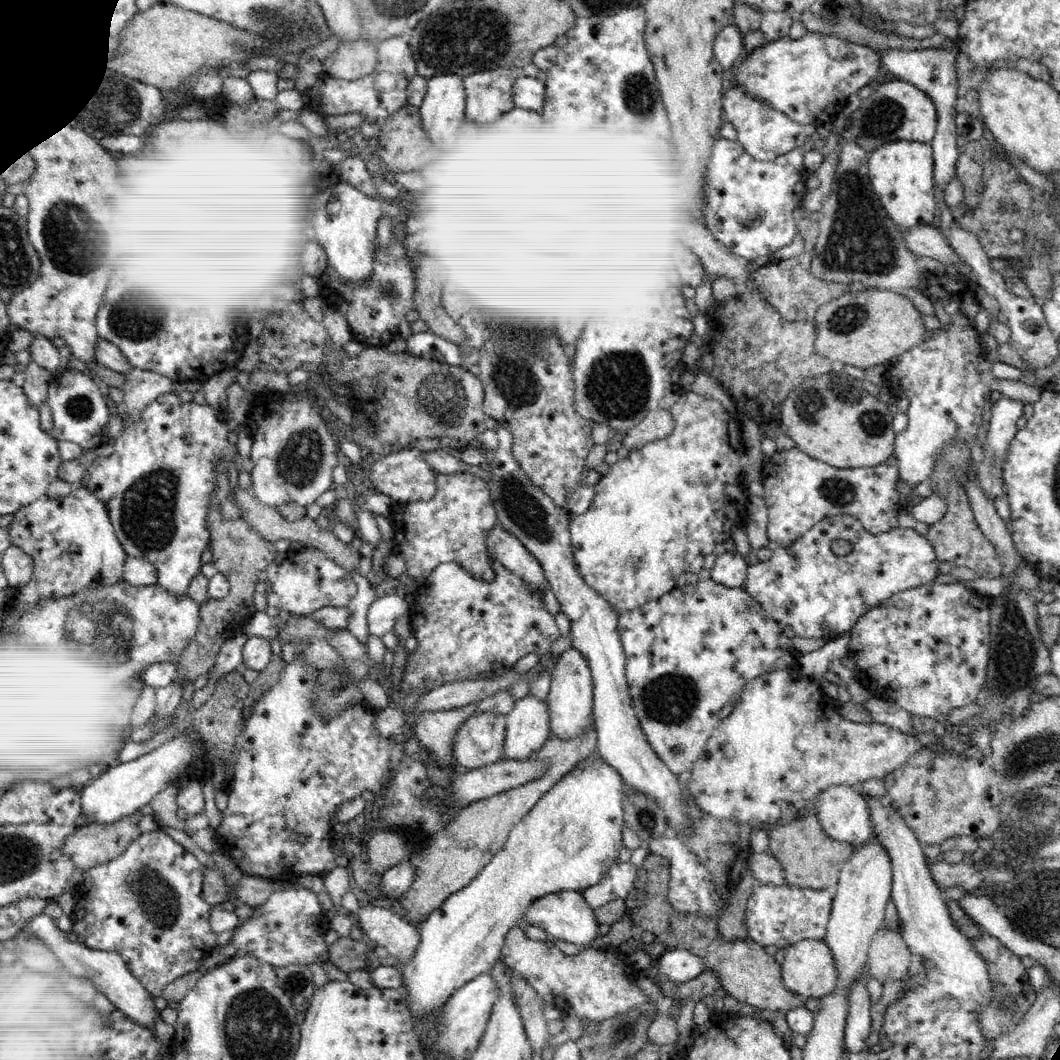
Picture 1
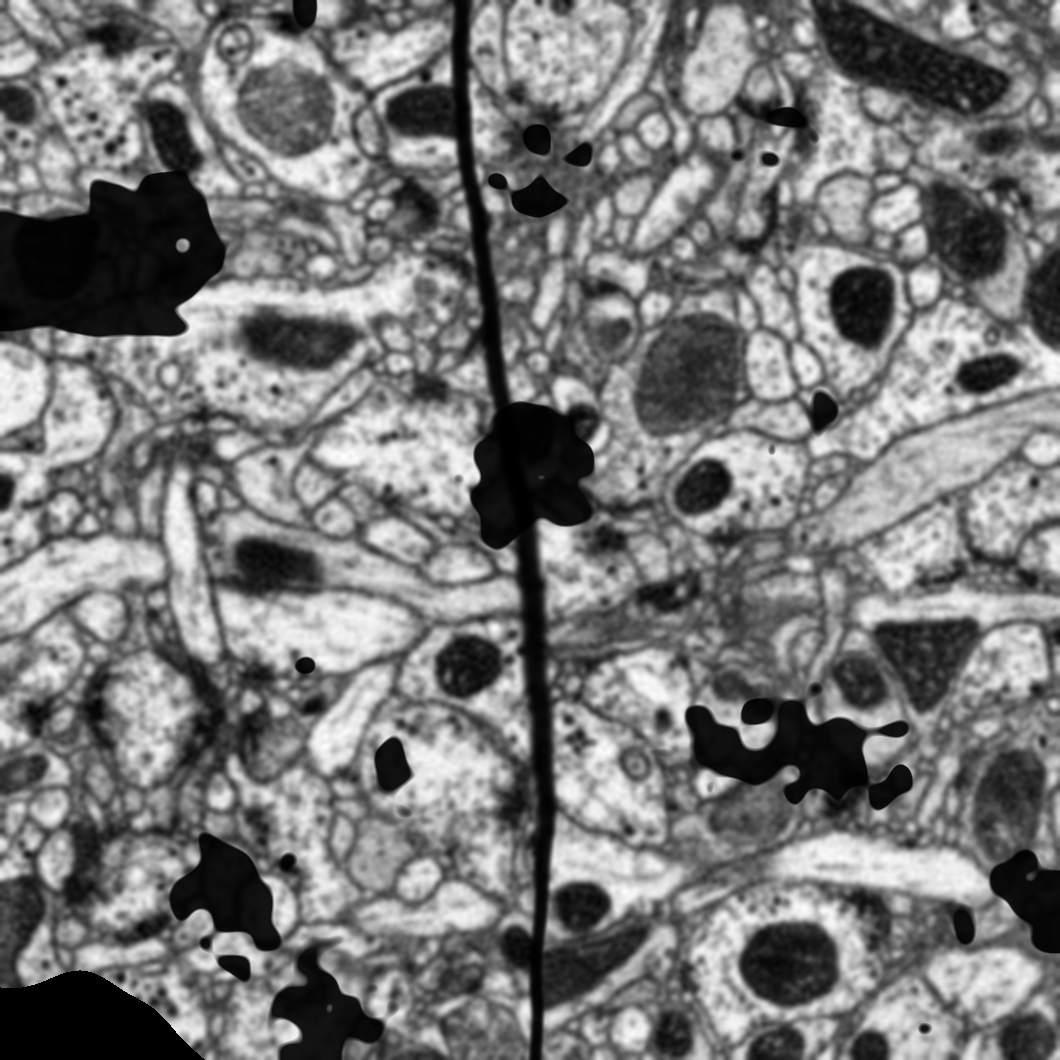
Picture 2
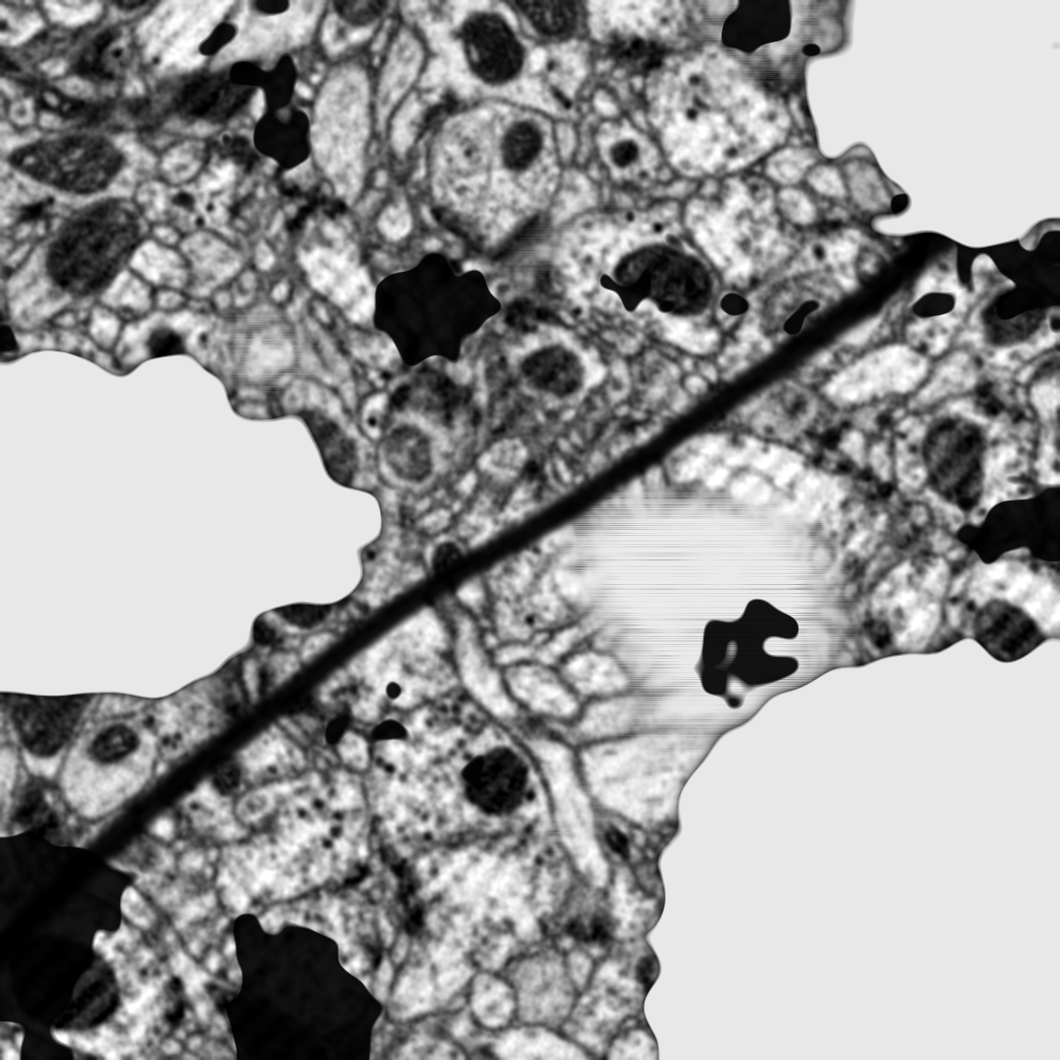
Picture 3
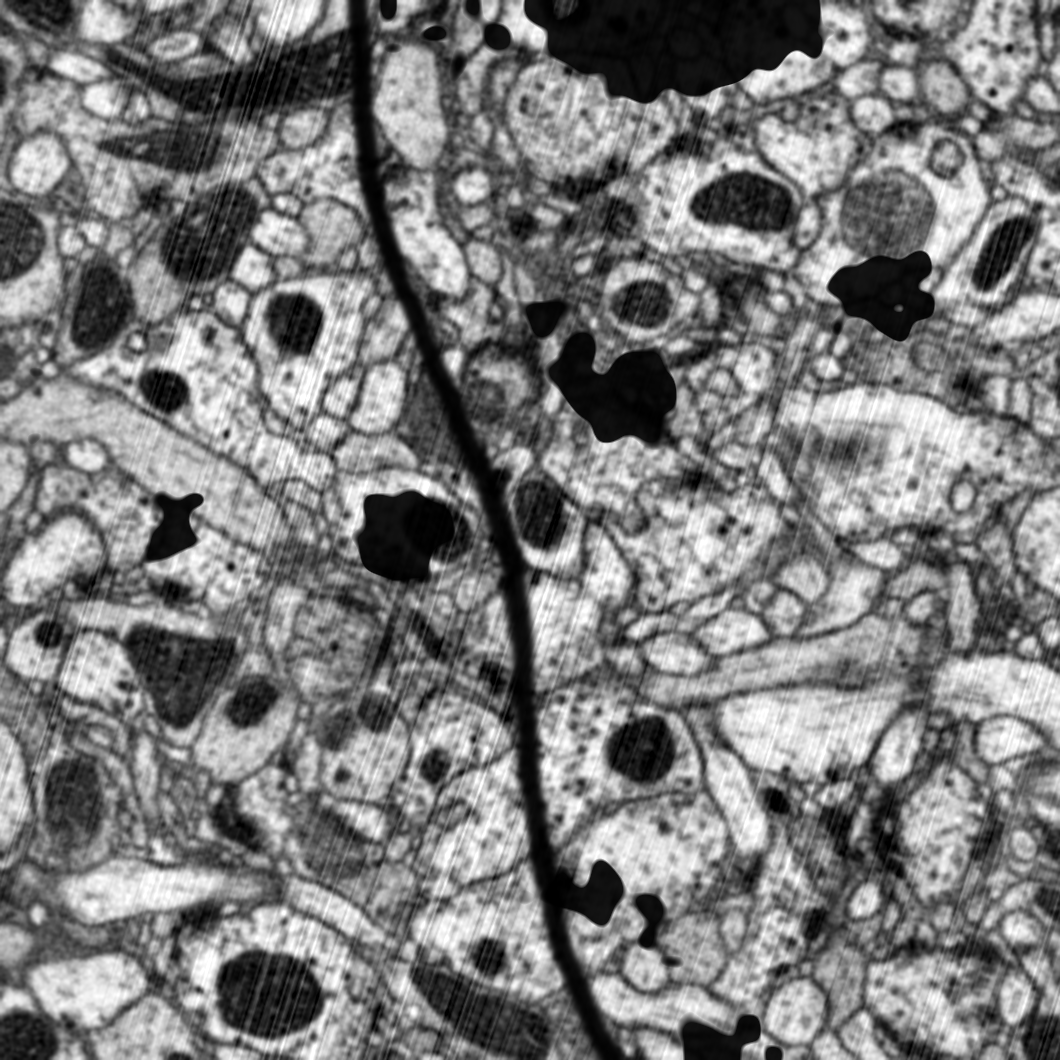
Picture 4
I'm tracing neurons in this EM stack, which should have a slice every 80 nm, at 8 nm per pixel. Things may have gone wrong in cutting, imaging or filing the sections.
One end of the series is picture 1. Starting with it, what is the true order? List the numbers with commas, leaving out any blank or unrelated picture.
1, 3, 4, 2

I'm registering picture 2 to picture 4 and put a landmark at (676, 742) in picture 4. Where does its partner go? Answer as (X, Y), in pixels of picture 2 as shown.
(434, 654)

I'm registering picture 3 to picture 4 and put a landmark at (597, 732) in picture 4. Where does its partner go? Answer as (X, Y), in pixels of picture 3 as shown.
(455, 761)

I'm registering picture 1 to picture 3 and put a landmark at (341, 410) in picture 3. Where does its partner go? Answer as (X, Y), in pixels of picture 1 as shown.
(450, 321)

